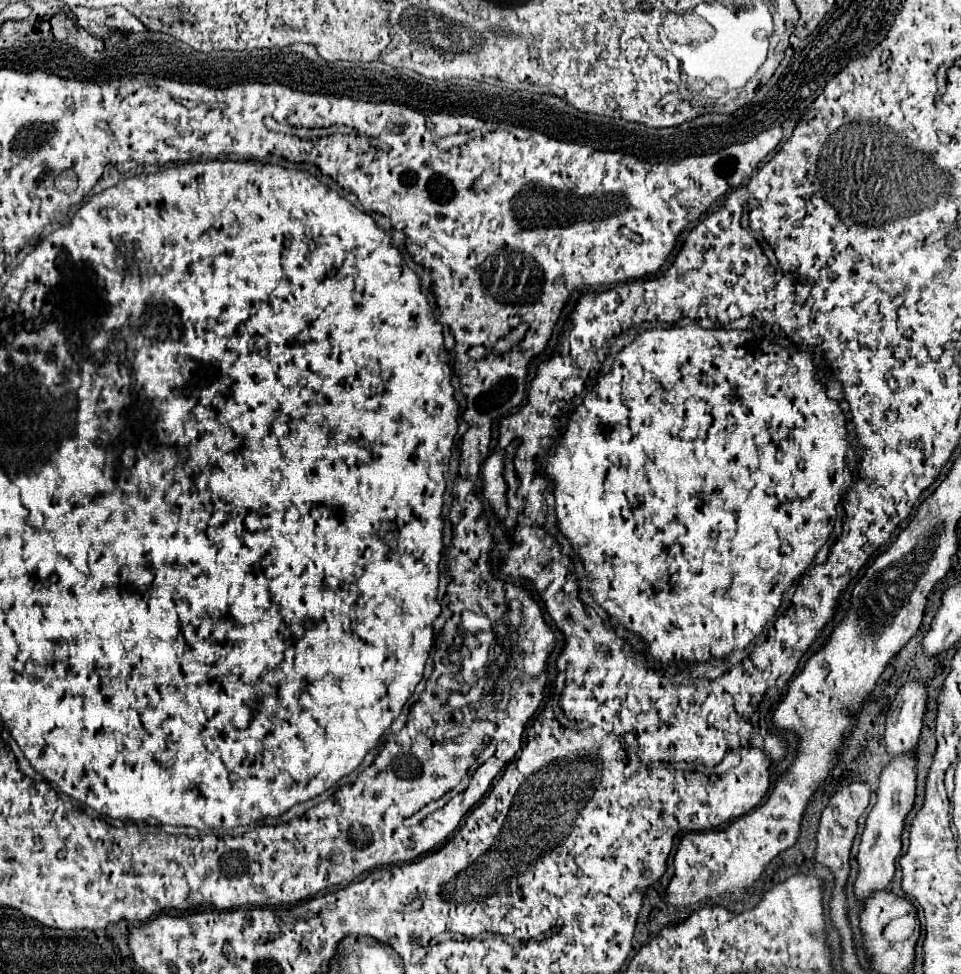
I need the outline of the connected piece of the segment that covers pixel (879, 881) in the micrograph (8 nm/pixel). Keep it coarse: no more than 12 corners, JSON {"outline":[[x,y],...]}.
{"outline":[[894,759],[862,833],[854,897],[894,877],[916,759]]}

